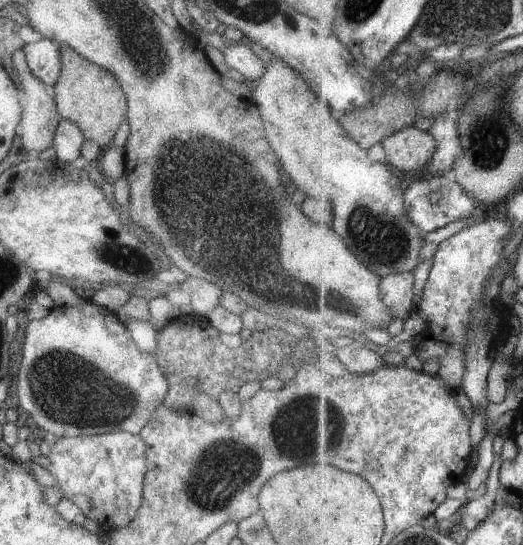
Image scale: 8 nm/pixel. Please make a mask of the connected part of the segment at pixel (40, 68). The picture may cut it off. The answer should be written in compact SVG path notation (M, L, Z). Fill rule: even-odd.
M41 38L37 42L24 43L21 49L29 72L51 89L61 68L58 46L52 40Z

